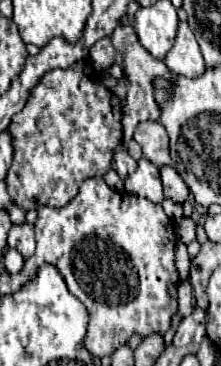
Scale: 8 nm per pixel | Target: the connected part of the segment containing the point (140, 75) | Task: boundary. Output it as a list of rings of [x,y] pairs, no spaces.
[[[118,23],[114,33],[112,33],[112,43],[116,47],[116,63],[122,65],[124,69],[124,75],[126,75],[126,83],[128,83],[128,95],[126,95],[126,101],[124,101],[124,119],[122,119],[122,125],[124,125],[124,141],[130,141],[136,125],[140,121],[156,121],[160,117],[160,105],[156,103],[154,99],[154,77],[172,77],[168,73],[168,67],[164,65],[164,61],[158,61],[154,59],[138,41],[136,37],[136,31],[132,25],[122,25]]]

